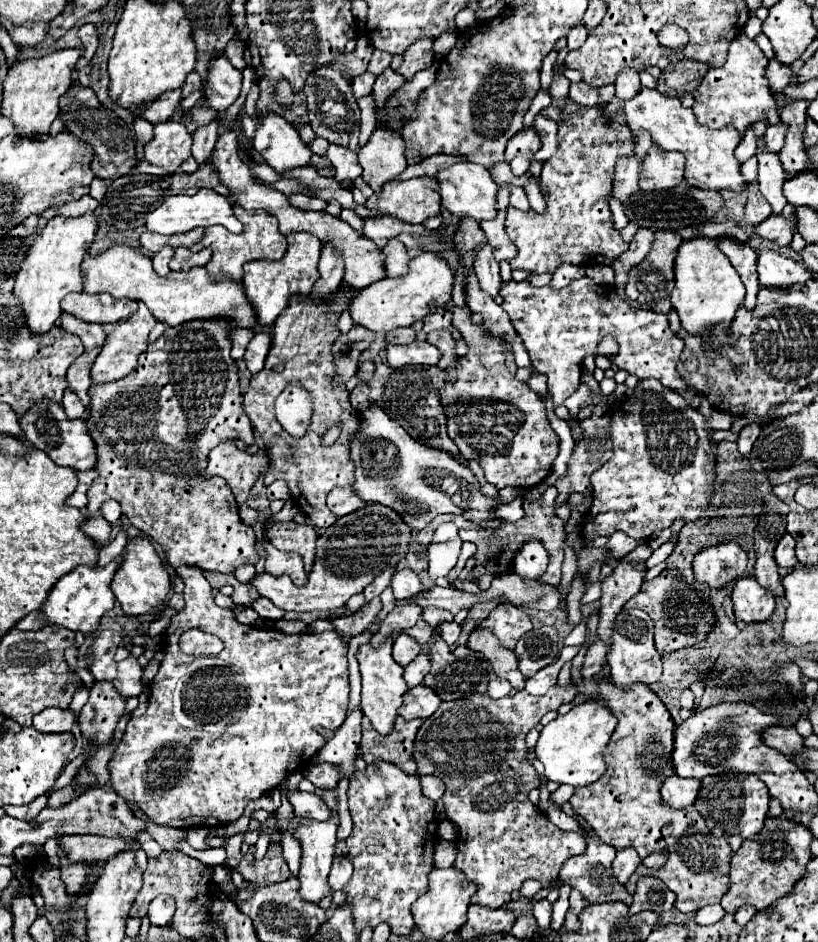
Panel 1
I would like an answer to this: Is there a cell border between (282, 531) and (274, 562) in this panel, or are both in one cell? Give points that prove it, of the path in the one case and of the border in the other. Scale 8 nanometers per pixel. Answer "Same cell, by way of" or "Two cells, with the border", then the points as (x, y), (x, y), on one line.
Two cells, with the border (265, 531), (269, 542), (275, 548), (287, 551), (288, 553), (299, 554), (303, 559), (304, 569), (309, 573)

